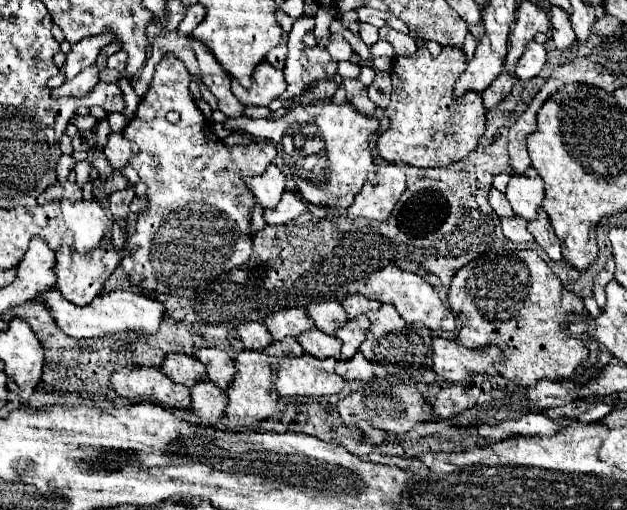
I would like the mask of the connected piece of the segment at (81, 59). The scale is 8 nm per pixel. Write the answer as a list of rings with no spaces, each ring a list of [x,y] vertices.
[[[94,35],[94,37],[82,39],[80,43],[72,45],[70,53],[66,55],[66,63],[64,63],[66,81],[74,79],[84,67],[94,65],[100,49],[108,43],[112,43],[112,35]]]

